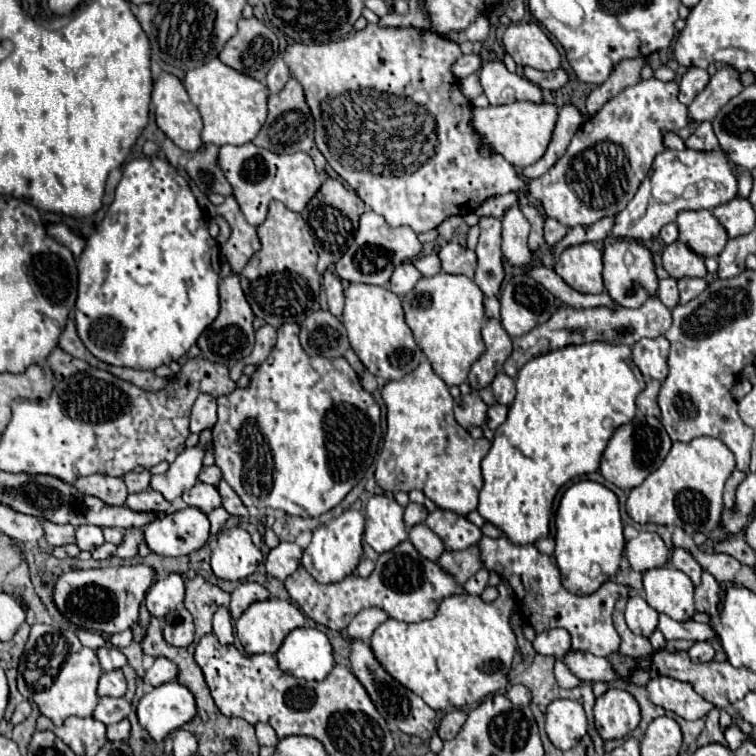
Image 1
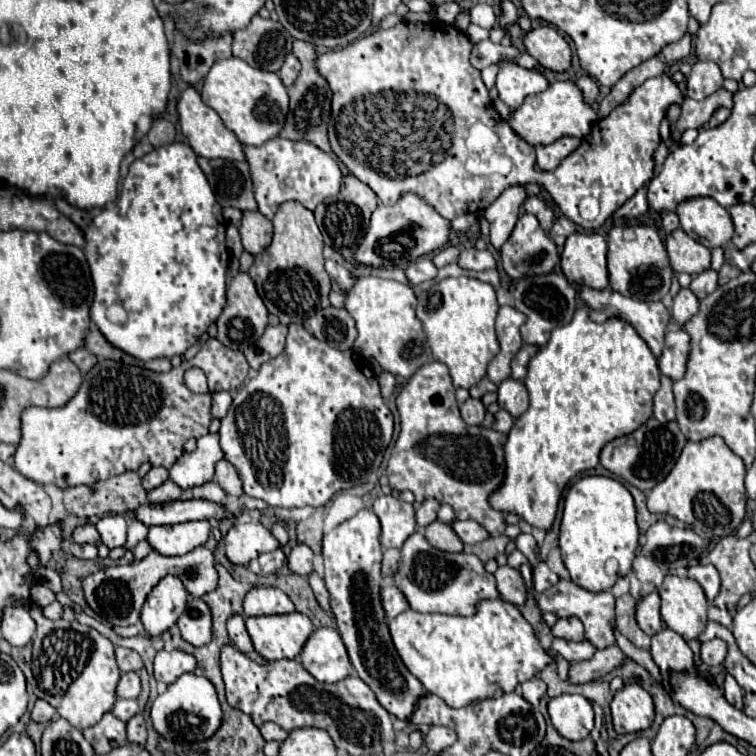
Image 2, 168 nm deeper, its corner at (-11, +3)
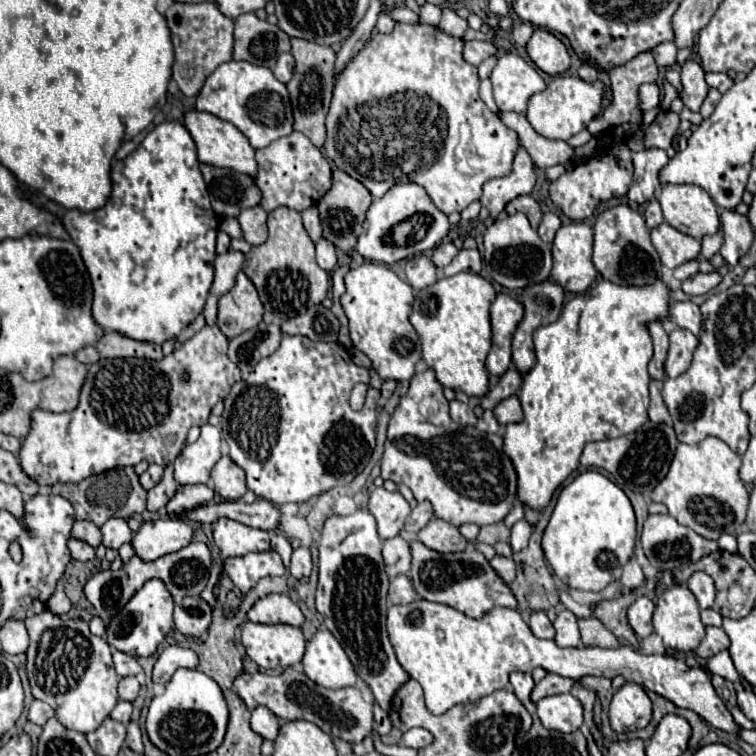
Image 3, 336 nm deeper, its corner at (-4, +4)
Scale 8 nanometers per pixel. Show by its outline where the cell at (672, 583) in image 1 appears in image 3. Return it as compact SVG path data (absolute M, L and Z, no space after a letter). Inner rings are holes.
M679 585L669 587L657 599L657 609L655 609L655 615L653 615L655 633L663 639L663 645L677 649L677 651L685 651L685 653L695 651L697 645L701 643L701 639L705 637L705 625L699 619L699 611L701 609L697 605L697 599L693 597L693 593L687 587L679 587Z

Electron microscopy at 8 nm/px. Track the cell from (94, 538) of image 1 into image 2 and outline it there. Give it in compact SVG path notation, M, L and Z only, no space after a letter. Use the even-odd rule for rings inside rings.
M102 516L96 524L96 530L100 534L100 542L108 548L124 546L126 542L126 522L122 516Z

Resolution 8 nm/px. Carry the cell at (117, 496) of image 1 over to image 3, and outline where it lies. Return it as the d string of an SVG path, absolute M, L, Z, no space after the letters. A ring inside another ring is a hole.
M117 467L109 469L99 475L91 475L83 479L81 483L57 483L53 485L53 493L65 497L73 509L75 509L75 519L87 519L101 527L107 519L111 517L121 517L127 519L131 515L141 515L147 507L147 491L141 487L137 473L133 467Z

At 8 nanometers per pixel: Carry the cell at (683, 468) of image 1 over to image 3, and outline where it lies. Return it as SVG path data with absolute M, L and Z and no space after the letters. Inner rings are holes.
M707 437L697 445L679 443L671 461L671 469L667 477L653 489L651 499L663 503L671 517L705 539L717 541L723 533L733 535L745 521L749 503L749 493L737 473L739 465L741 457L717 437Z

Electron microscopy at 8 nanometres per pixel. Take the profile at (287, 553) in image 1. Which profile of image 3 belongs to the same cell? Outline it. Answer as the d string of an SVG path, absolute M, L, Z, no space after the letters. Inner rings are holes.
M299 547L293 551L293 557L291 557L291 567L289 567L289 573L297 579L301 577L309 577L311 575L311 567L313 567L313 561L311 561L311 551L309 547Z

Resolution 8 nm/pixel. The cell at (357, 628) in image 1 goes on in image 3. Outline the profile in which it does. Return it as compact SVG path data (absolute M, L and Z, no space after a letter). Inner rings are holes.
M397 575L393 581L391 581L391 587L389 587L389 603L393 605L407 605L407 603L413 603L417 599L417 591L411 583L411 579L407 575Z

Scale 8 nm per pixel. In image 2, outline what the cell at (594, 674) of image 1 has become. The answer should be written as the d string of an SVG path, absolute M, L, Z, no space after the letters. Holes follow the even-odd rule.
M554 638L552 642L552 650L556 654L560 654L562 658L566 658L568 662L582 662L582 660L588 660L594 656L596 648L588 642L588 640L582 640L582 642L568 642L568 640L560 640L560 638Z

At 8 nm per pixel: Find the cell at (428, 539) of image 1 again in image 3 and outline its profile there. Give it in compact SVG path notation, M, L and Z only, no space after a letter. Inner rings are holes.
M431 519L425 529L419 531L419 541L439 553L455 553L455 551L465 551L467 541L459 533L455 525L449 525L447 521L441 519Z

